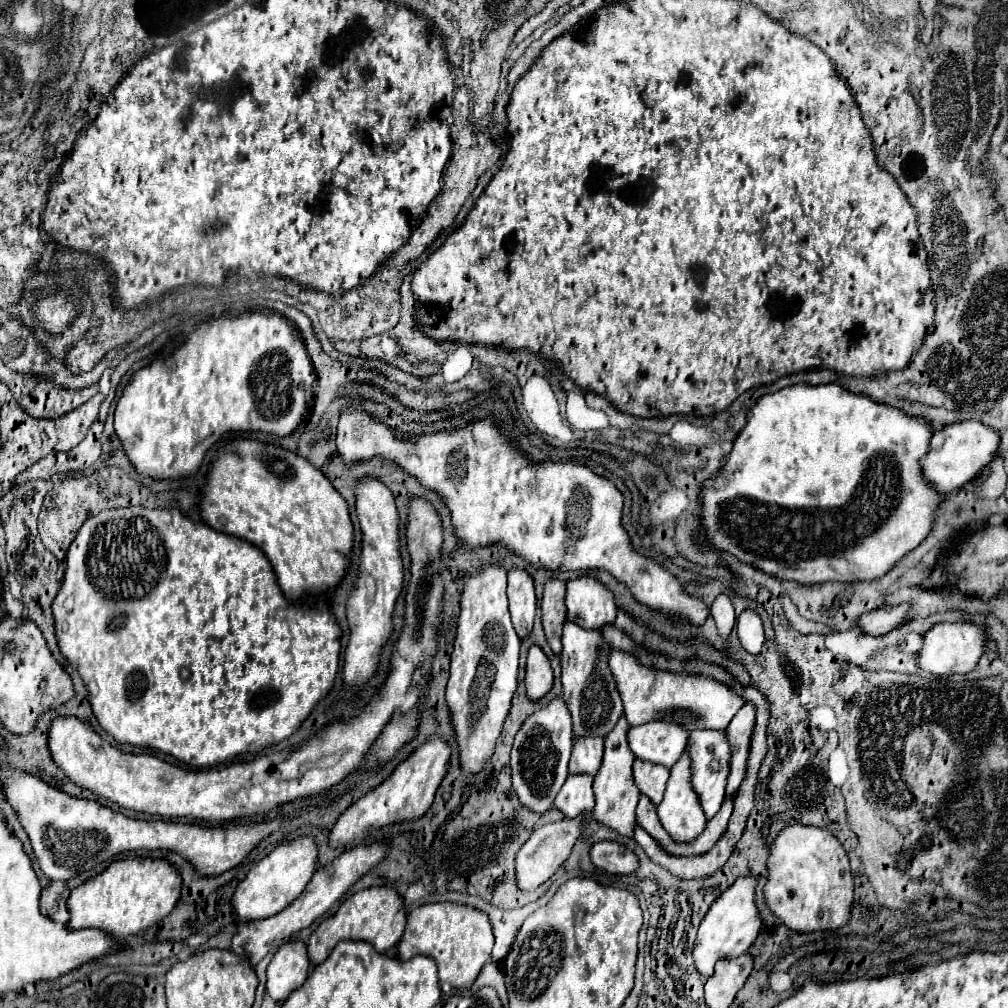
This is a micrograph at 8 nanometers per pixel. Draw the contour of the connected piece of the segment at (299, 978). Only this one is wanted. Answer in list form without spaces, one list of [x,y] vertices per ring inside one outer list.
[[[302,941],[284,943],[268,965],[268,995],[282,1003],[292,991],[296,991],[308,977],[308,953]]]

